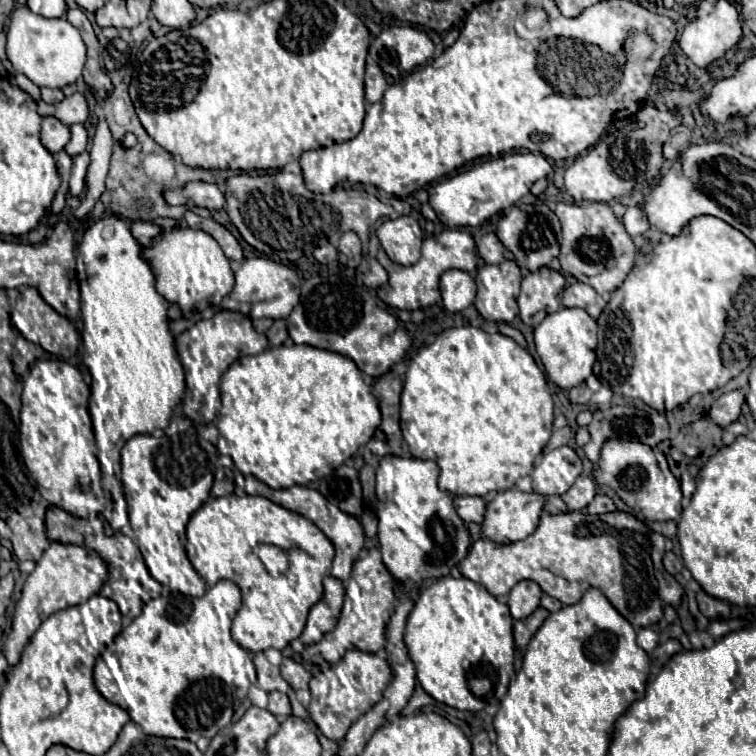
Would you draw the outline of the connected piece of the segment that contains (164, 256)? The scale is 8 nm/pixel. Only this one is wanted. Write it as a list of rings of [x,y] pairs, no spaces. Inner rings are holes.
[[[175,229],[157,237],[151,247],[143,249],[143,257],[151,261],[157,275],[157,291],[169,301],[177,303],[183,311],[207,309],[207,305],[219,305],[221,299],[231,293],[235,285],[235,275],[231,271],[229,259],[211,235],[199,229]]]

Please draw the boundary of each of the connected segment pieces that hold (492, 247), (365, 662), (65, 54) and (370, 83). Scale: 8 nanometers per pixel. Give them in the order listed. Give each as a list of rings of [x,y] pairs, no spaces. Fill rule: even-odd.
[[[487,233],[487,235],[483,235],[481,237],[481,241],[479,241],[479,245],[477,245],[477,249],[479,249],[479,255],[485,259],[485,263],[503,263],[503,251],[505,251],[505,247],[503,247],[503,243],[499,243],[499,237],[495,235],[495,233]]]
[[[347,651],[341,663],[337,663],[329,671],[313,675],[309,683],[311,689],[309,715],[327,739],[339,743],[347,735],[349,727],[383,697],[383,691],[387,689],[391,677],[393,675],[385,659],[373,653]]]
[[[27,7],[13,11],[7,33],[7,57],[17,73],[23,73],[39,87],[65,87],[81,77],[85,65],[85,43],[79,31],[65,19],[45,19]]]
[[[369,59],[365,65],[365,101],[369,105],[377,103],[383,97],[385,89],[387,89],[387,81],[385,81],[383,71],[373,59]]]

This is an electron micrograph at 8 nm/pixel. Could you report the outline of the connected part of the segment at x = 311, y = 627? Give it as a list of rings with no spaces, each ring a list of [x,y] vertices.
[[[327,575],[323,579],[323,587],[325,587],[323,599],[311,607],[305,631],[301,633],[301,641],[305,645],[317,643],[327,631],[333,631],[333,627],[337,625],[337,619],[341,615],[341,607],[343,607],[343,599],[345,599],[343,581]]]

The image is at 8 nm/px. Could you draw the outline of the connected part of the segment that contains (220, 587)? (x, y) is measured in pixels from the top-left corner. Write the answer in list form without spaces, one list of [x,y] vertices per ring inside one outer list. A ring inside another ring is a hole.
[[[227,579],[213,585],[205,597],[169,593],[153,599],[97,659],[93,670],[95,687],[107,701],[125,709],[147,735],[185,738],[193,743],[199,737],[215,737],[231,723],[235,708],[242,704],[248,689],[255,683],[255,666],[249,652],[235,643],[231,636],[233,617],[239,607],[241,591]],[[175,719],[185,733],[175,733]]]

